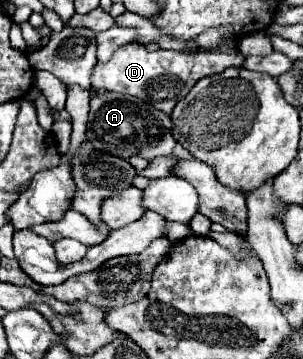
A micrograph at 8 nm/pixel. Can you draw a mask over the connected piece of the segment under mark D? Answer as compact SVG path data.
M140 44L120 46L106 64L96 64L92 72L92 90L108 90L136 96L164 114L170 114L178 100L182 100L190 88L204 76L212 76L230 66L240 66L242 54L228 52L176 52L176 50L156 50L148 52Z

